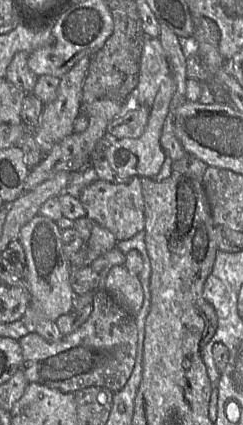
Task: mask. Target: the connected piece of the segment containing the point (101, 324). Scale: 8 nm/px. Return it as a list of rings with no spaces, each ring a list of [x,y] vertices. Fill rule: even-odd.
[[[105,289],[94,291],[92,312],[73,333],[54,343],[30,332],[18,340],[22,349],[23,372],[28,383],[37,383],[63,393],[74,394],[87,387],[121,390],[136,361],[138,332],[135,316],[122,308]]]

